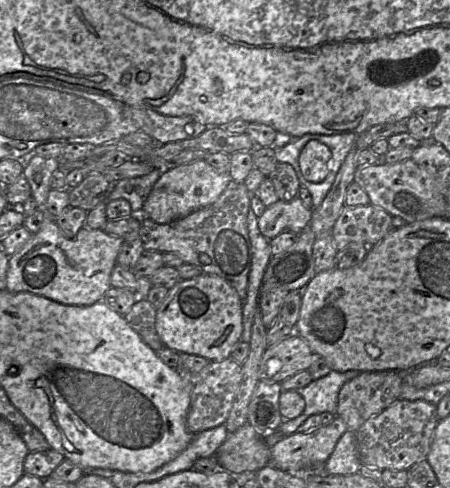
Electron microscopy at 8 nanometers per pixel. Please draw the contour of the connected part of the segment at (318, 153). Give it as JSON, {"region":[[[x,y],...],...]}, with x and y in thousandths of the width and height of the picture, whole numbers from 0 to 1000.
{"region":[[[687,289],[664,318],[673,363],[691,375],[713,375],[733,350],[733,305],[709,289]]]}

